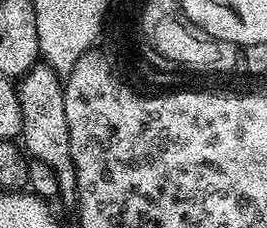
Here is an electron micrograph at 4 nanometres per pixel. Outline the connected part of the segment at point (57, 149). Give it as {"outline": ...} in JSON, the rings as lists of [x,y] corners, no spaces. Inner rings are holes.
{"outline":[[[36,64],[18,79],[17,93],[23,117],[22,149],[34,161],[49,164],[49,168],[53,168],[59,185],[59,198],[74,203],[77,176],[73,168],[73,156],[69,152],[69,128],[65,124],[63,82],[52,66]]]}

